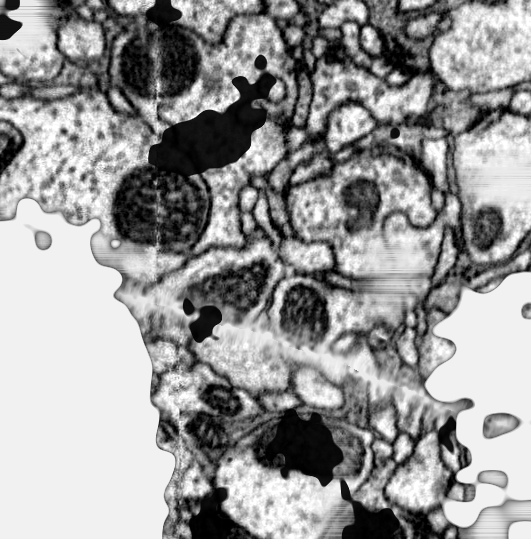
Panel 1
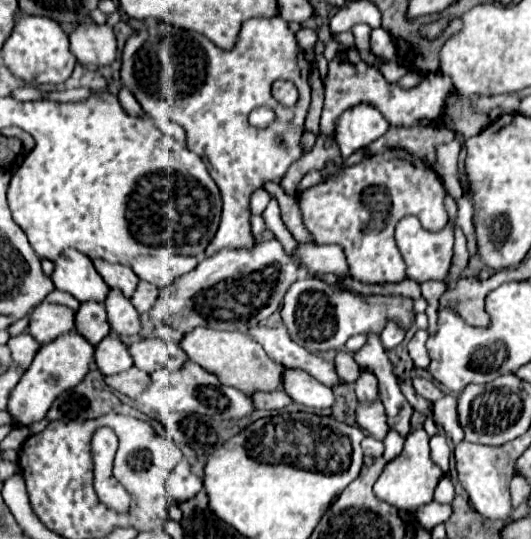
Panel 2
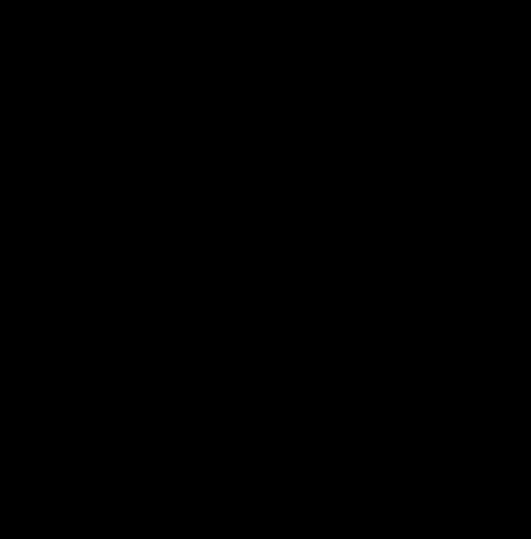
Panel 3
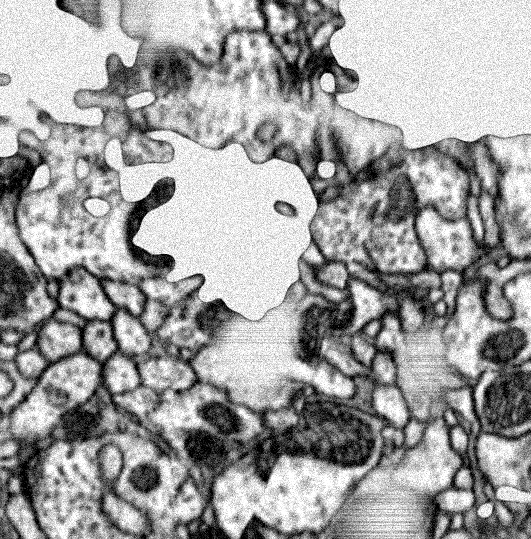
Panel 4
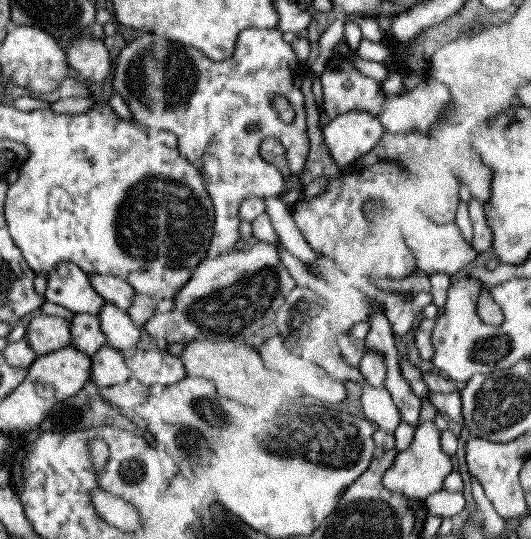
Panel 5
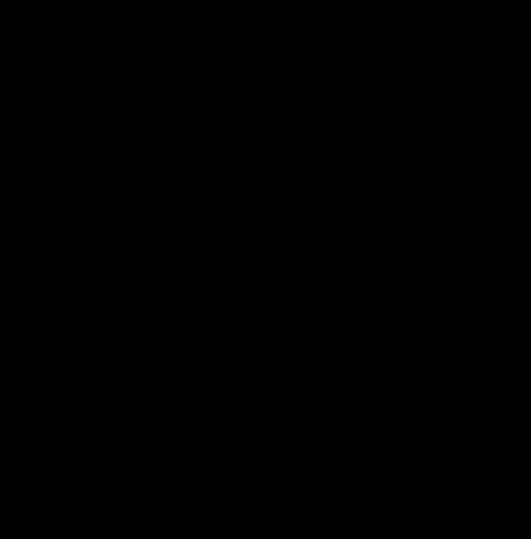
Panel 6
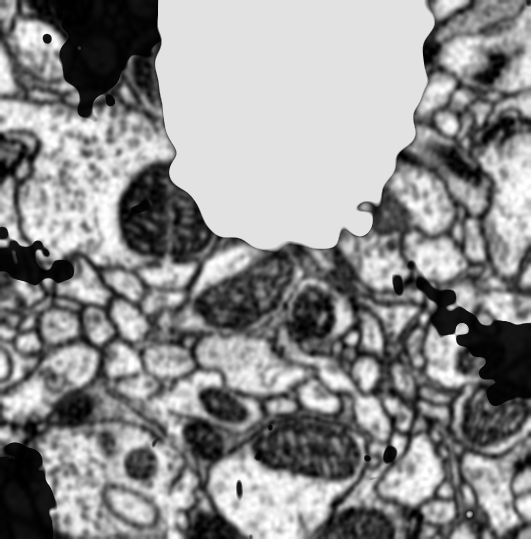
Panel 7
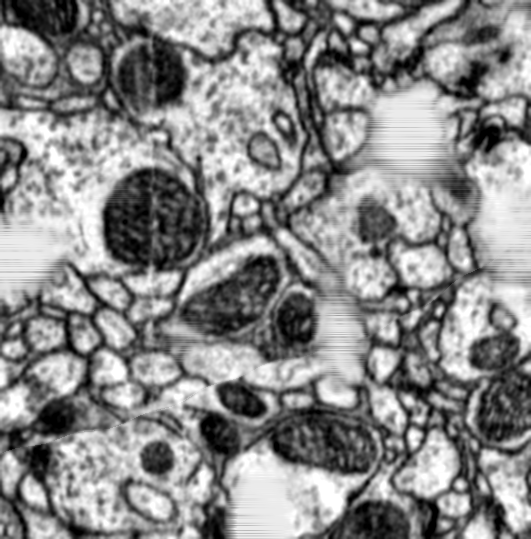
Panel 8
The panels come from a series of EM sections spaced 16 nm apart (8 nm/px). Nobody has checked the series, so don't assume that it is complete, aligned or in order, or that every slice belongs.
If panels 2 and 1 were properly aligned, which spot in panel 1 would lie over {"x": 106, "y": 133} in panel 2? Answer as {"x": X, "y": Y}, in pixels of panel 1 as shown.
{"x": 95, "y": 130}

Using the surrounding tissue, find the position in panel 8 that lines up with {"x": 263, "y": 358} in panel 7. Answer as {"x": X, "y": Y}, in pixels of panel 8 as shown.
{"x": 247, "y": 365}

